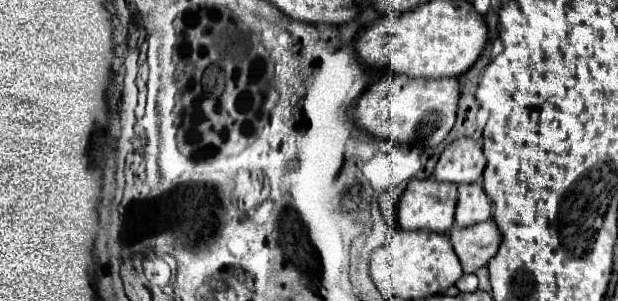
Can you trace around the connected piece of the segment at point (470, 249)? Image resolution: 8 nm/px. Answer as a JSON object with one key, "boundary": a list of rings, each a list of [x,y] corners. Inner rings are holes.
{"boundary":[[[488,220],[470,228],[452,228],[450,240],[464,274],[472,274],[478,268],[486,266],[488,260],[496,254],[500,244],[500,232],[496,224]]]}

